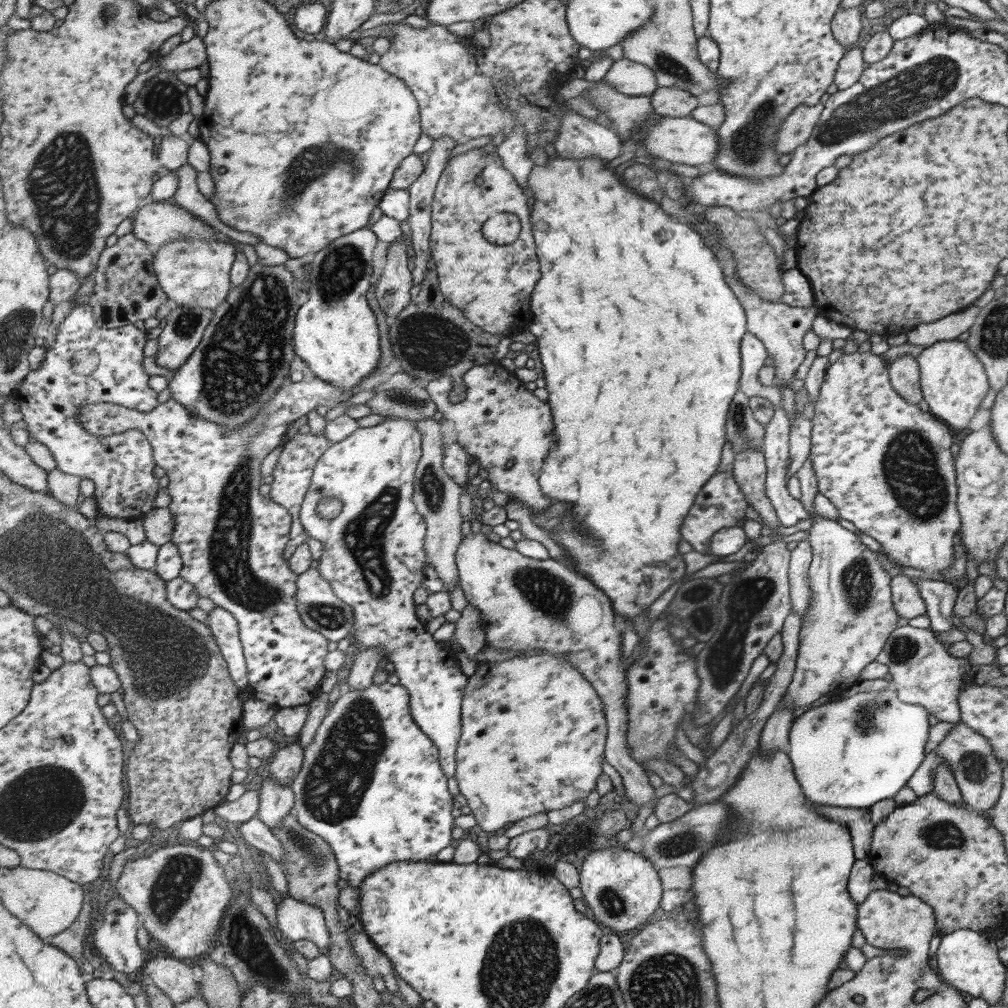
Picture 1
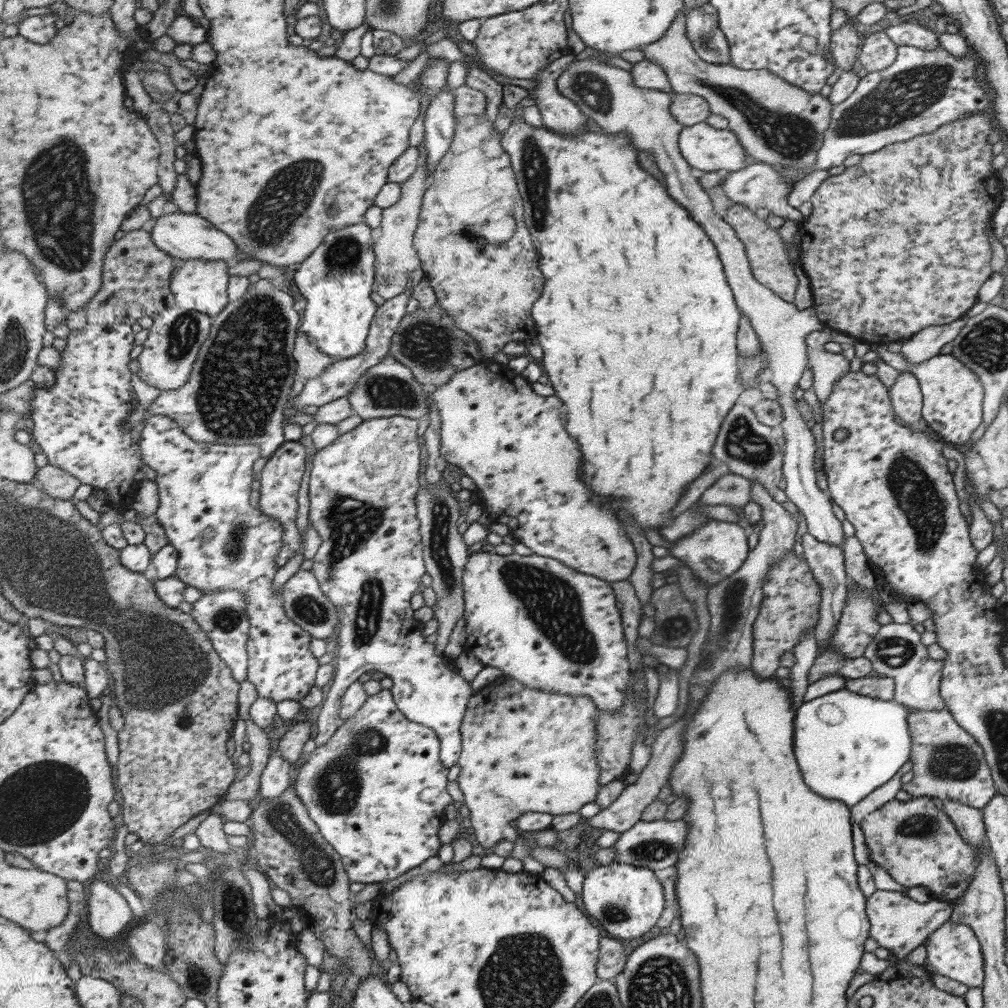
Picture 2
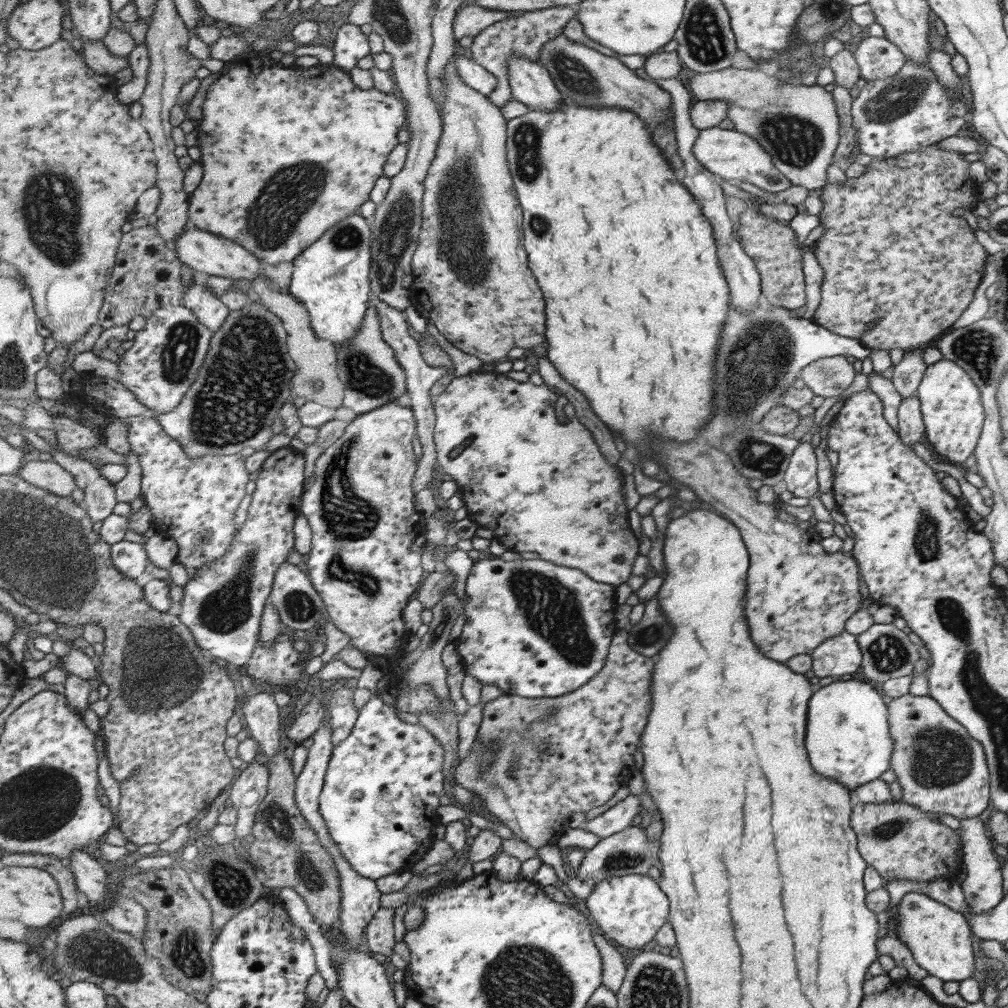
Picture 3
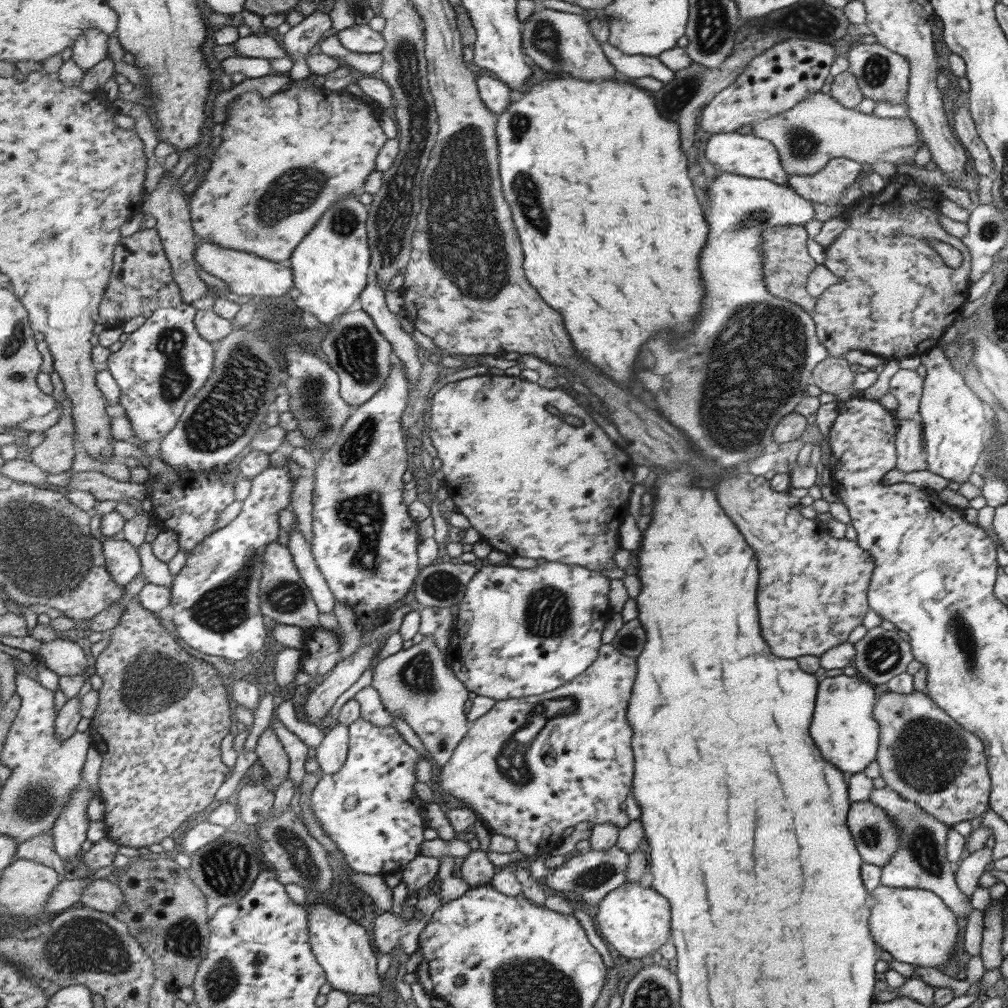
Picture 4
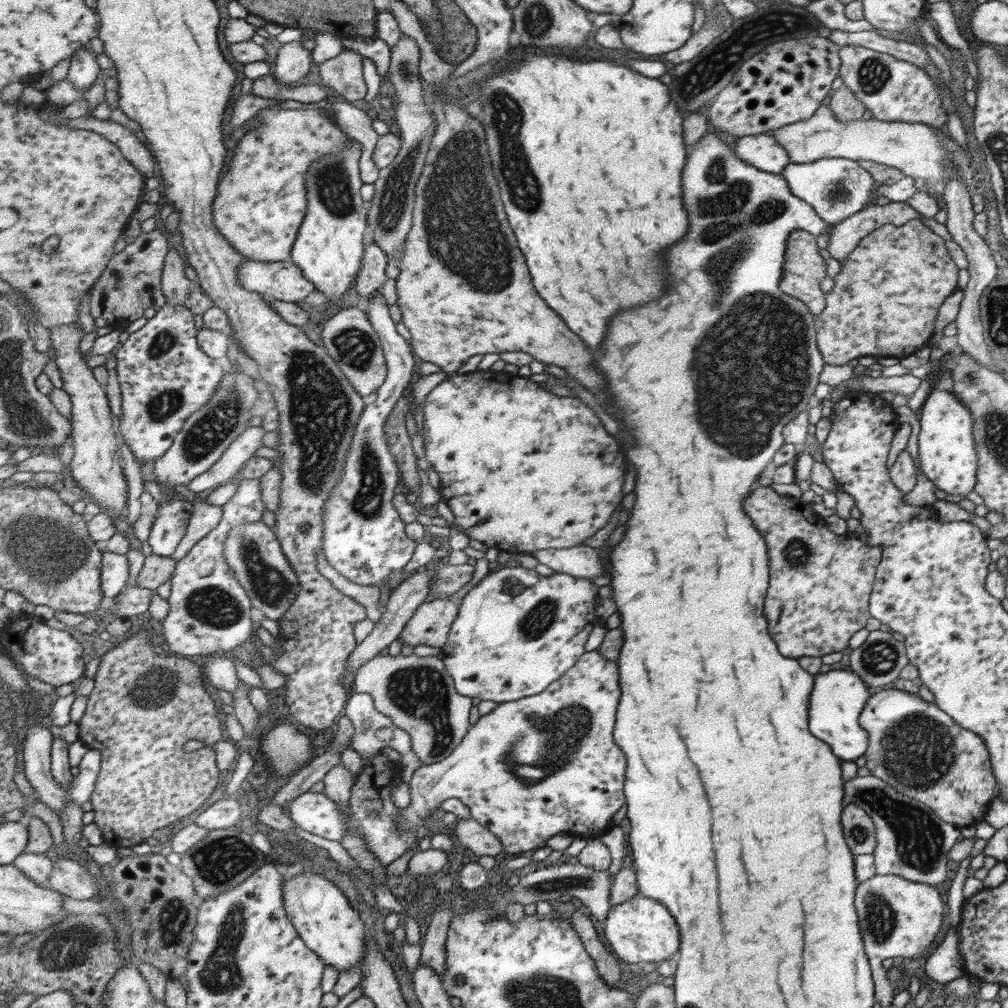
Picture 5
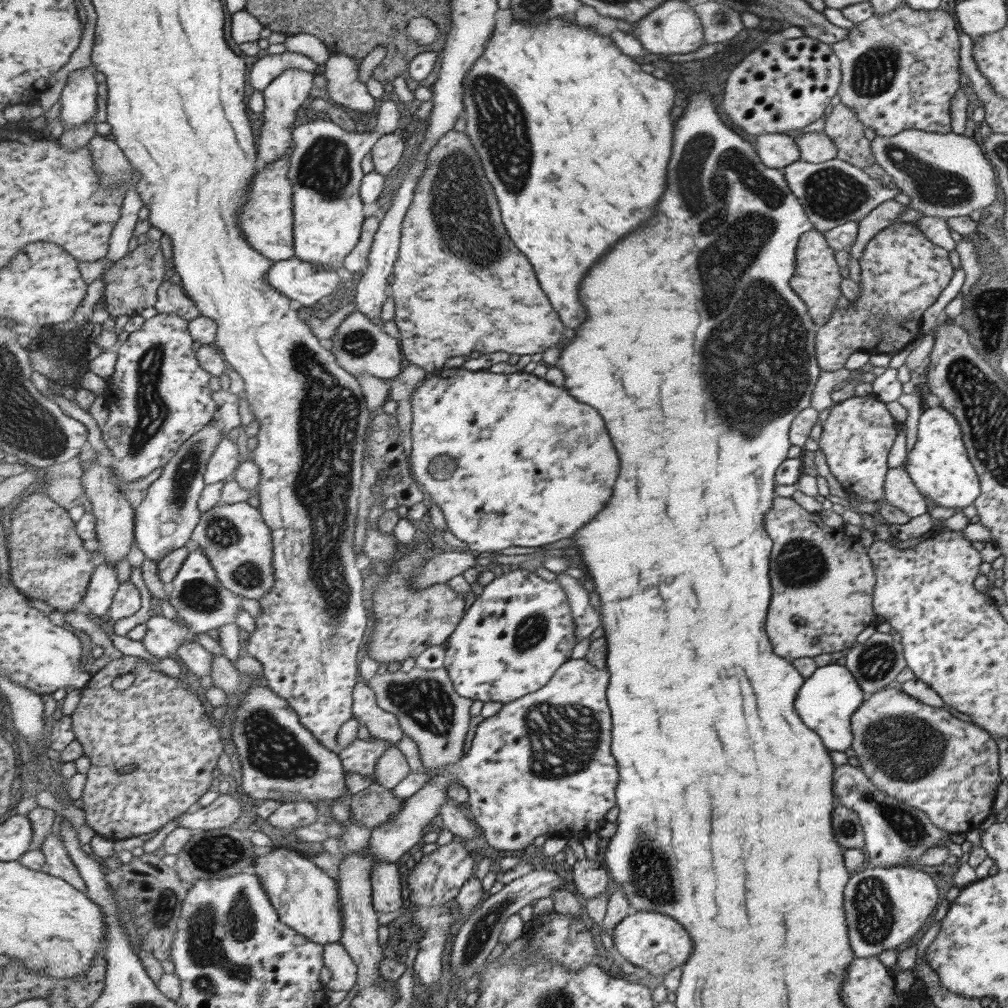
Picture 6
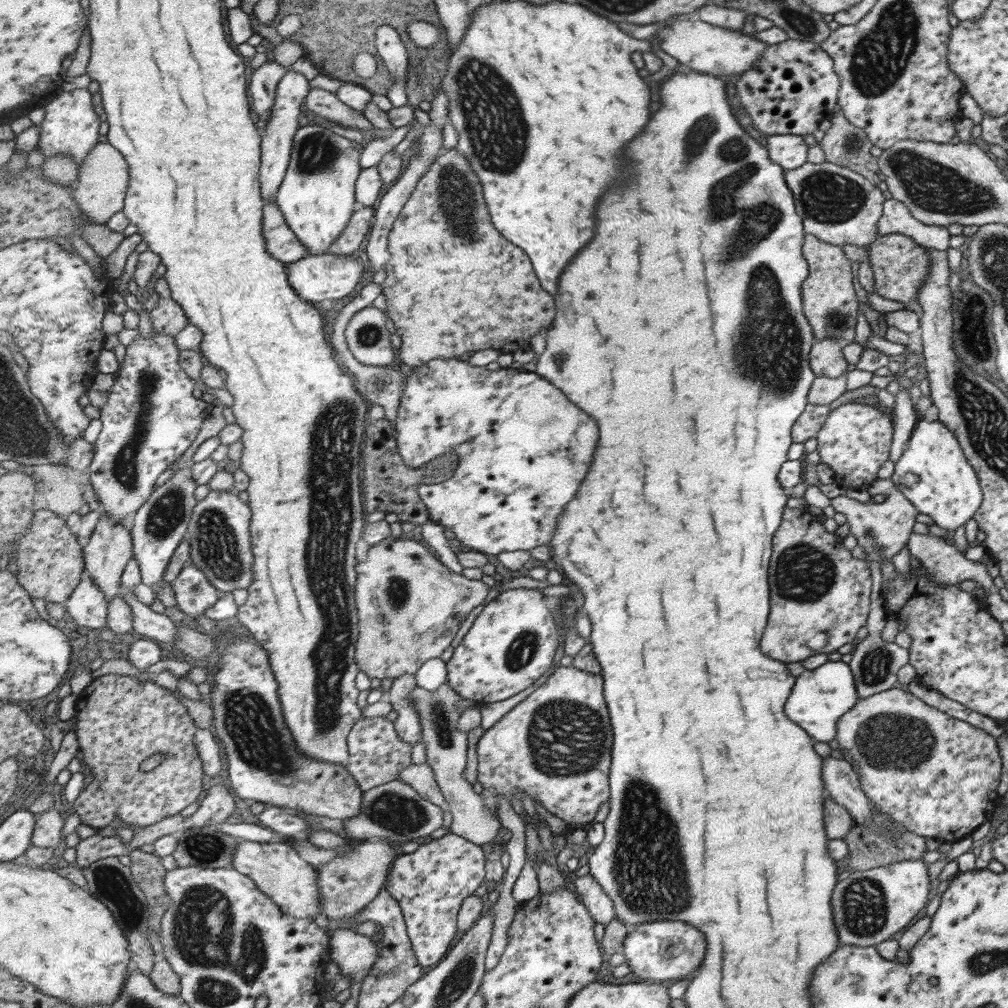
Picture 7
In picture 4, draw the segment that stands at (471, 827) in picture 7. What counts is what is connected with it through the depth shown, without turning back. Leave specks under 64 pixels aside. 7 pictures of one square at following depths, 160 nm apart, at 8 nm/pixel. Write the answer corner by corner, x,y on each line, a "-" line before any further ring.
424,637
419,643
407,650
401,649
396,654
381,661
372,673
372,685
381,695
385,708
392,714
403,719
407,725
413,728
420,741
430,754
434,767
444,767
460,745
461,740
467,736
471,723
467,720
466,707
470,703
472,692
457,678
450,666
446,652
441,651
433,637

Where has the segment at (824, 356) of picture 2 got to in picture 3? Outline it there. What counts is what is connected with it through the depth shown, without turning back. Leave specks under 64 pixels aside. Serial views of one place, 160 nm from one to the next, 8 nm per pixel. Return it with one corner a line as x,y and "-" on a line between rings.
845,356
817,358
800,370
798,378
815,396
844,400
843,392
851,386
855,370

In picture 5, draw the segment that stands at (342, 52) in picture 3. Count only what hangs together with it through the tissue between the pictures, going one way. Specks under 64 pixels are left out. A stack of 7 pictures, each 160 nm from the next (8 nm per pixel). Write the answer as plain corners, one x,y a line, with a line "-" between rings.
376,35
359,38
349,37
342,40
345,47
356,50
360,55
373,60
381,76
385,76
385,74
389,76
393,51
388,42
380,40

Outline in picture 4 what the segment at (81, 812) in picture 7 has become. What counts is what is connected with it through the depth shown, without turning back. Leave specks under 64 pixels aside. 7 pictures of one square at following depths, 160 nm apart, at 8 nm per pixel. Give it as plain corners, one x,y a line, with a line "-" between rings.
137,598
133,599
129,605
123,608
123,617
119,620
119,627
115,628
110,635
109,645
98,656
95,663
96,674
102,679
102,687
98,690
99,702
95,714
85,726
88,728
94,740
94,747
102,756
101,769
97,781
100,791
99,800
107,806
105,829
108,838
121,846
132,846
136,849
159,844
163,838
171,836
175,830
179,830
187,820
192,820
197,812
203,812
209,804
213,804
218,796
219,789
228,779
231,768
225,764
222,757
222,742
225,736
231,732
233,724
233,710
229,702
229,690
223,684
224,676
215,670
215,666
191,656
177,639
171,636
171,631
167,631
163,620
154,616
153,612
145,610

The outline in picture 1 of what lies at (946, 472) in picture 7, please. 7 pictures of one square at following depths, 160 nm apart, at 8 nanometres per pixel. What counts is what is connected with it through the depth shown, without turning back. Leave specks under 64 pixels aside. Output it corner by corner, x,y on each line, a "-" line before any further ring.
953,338
938,340
924,348
915,360
918,364
919,390
922,399
927,403
928,412
943,421
954,433
967,428
989,388
978,357
972,353
965,341

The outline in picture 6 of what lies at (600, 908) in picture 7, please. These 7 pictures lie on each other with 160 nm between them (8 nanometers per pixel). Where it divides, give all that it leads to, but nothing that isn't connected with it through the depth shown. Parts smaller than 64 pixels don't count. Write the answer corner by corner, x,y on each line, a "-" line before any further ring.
602,855
576,861
572,869
572,887
586,899
601,896
609,890
609,869

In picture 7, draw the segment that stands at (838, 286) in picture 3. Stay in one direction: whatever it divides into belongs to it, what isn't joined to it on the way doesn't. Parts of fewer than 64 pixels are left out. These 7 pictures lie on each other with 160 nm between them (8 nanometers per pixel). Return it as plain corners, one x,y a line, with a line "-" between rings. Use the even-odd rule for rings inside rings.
891,233
873,240
867,254
873,275
874,292
881,298
895,300
903,306
909,300
916,300
916,292
924,283
924,278
930,267
930,258
928,258
925,248
915,244
905,234
-
821,338
811,345
808,365
815,376
838,379
847,370
847,363
841,354
840,340

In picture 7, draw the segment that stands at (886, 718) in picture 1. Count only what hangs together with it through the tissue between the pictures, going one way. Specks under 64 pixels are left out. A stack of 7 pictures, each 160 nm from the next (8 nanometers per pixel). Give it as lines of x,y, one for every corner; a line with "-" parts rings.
825,662
813,670
803,669
794,677
783,712
789,721
797,724
813,741
827,743
833,740
837,731
835,726
842,714
845,714
857,702
852,672
843,662

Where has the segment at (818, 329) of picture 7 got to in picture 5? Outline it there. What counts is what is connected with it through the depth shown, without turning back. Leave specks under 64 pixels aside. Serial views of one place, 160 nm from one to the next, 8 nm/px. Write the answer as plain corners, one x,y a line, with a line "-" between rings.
794,230
785,242
783,270
778,280
778,287
783,294
803,302
812,315
818,315
824,307
825,293
820,289
820,282
826,277
825,259
817,250
816,238
807,231

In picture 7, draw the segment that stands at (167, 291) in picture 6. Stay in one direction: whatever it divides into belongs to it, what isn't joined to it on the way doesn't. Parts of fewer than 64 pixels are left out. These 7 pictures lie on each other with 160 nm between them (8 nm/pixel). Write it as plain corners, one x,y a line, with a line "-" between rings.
171,296
160,302
149,312
149,320
156,332
166,331
166,334
179,334
190,324
183,307

